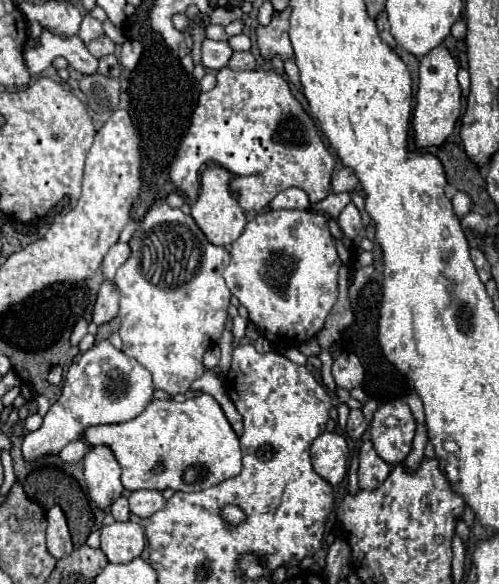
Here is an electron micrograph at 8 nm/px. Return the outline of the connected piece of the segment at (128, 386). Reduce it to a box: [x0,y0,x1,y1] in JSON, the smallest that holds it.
[23,340,155,460]

